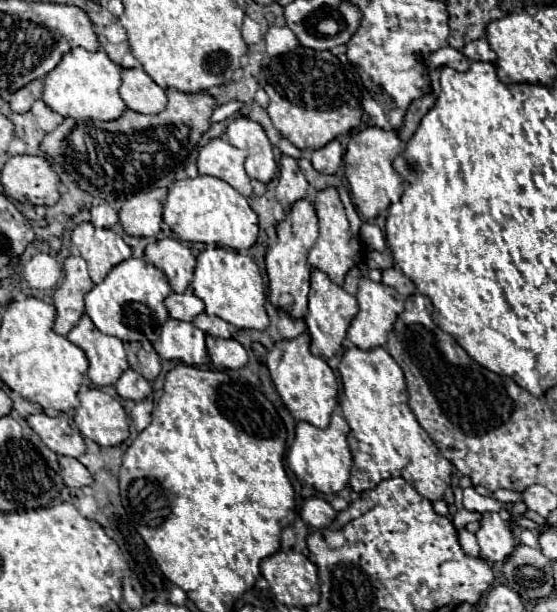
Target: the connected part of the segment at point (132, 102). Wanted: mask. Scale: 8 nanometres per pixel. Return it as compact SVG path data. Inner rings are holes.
M142 67L122 71L120 97L124 99L128 109L144 115L156 115L168 103L166 91L158 83L154 83Z

